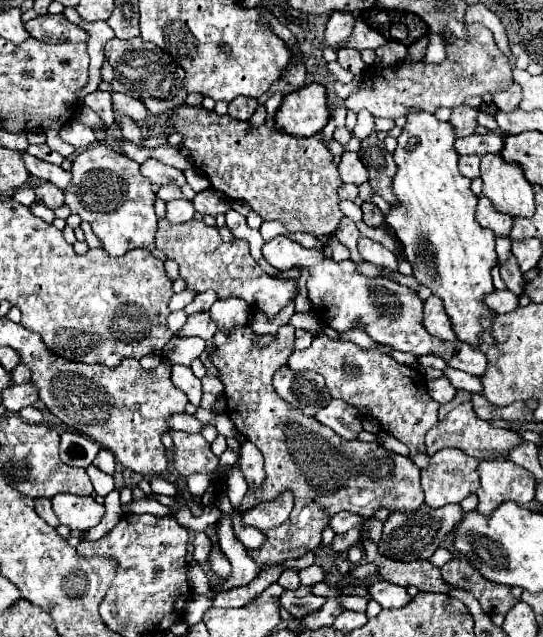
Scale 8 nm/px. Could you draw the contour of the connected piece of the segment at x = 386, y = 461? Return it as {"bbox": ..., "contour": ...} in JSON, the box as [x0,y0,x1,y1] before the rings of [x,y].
{"bbox":[212,327,424,571],"contour":[[[250,327],[230,333],[226,345],[218,347],[212,355],[212,363],[222,373],[228,417],[240,435],[260,447],[264,455],[266,481],[262,487],[246,493],[240,511],[246,511],[256,501],[274,499],[280,491],[290,489],[294,493],[294,509],[288,521],[268,531],[266,543],[258,551],[248,551],[260,571],[280,565],[290,557],[300,557],[306,549],[314,551],[320,547],[322,531],[330,525],[330,517],[340,511],[364,517],[372,517],[380,509],[388,509],[390,513],[416,511],[424,503],[424,493],[420,487],[420,469],[410,457],[390,453],[378,443],[342,439],[330,427],[316,421],[316,417],[302,415],[302,411],[276,395],[272,377],[294,353],[294,327],[280,327],[276,341],[266,347],[254,347],[252,335]]]}

